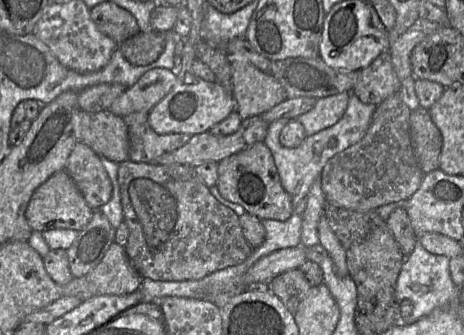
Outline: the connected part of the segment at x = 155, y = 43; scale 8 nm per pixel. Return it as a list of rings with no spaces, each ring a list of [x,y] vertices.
[[[139,32],[118,45],[125,59],[132,65],[144,66],[156,61],[165,47],[166,33]]]

